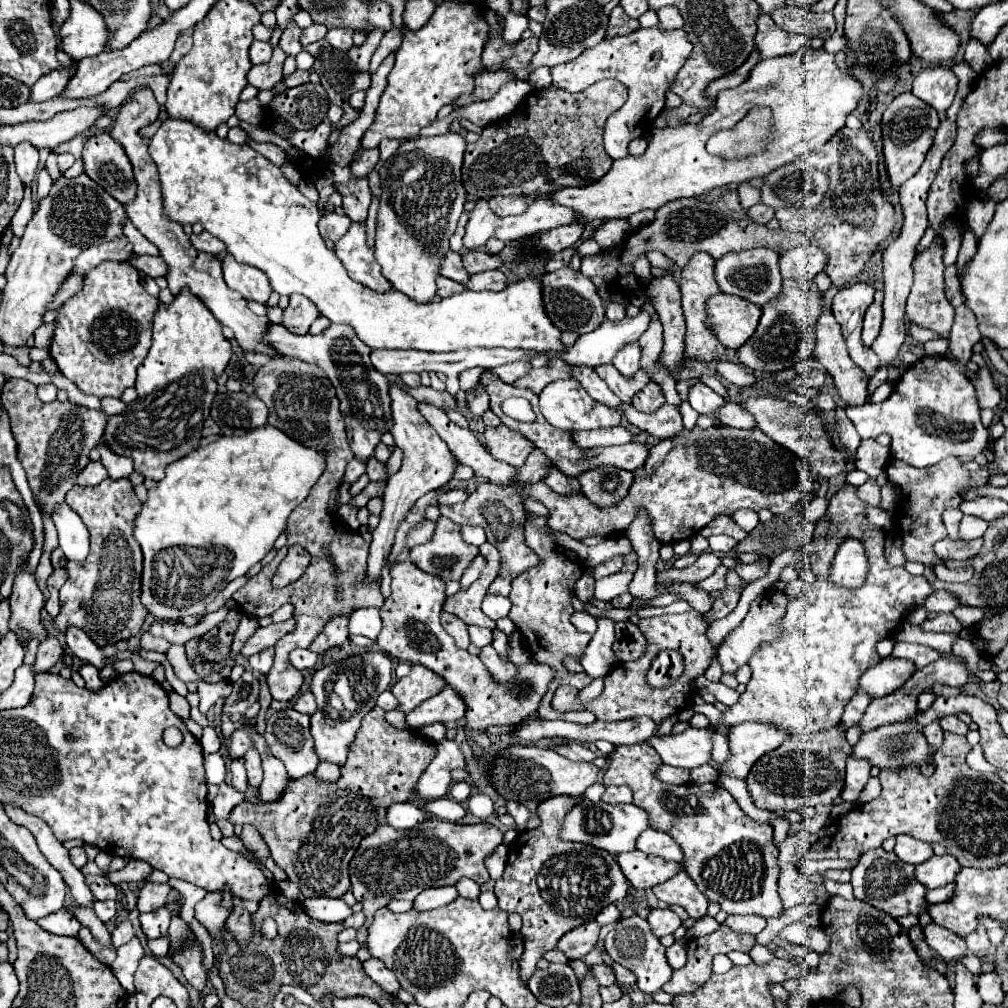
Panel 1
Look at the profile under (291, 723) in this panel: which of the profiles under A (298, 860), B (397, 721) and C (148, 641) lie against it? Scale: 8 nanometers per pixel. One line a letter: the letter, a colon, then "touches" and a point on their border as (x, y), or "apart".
A: touches (303, 776)
B: apart
C: apart

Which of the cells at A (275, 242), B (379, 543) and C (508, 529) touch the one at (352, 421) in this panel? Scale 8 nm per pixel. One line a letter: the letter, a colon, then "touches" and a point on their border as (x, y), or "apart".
A: touches (353, 332)
B: touches (390, 407)
C: apart

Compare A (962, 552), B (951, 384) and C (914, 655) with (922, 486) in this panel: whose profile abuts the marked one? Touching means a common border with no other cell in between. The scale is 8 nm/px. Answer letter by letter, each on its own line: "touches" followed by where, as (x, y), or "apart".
A: touches (935, 551)
B: touches (926, 466)
C: apart

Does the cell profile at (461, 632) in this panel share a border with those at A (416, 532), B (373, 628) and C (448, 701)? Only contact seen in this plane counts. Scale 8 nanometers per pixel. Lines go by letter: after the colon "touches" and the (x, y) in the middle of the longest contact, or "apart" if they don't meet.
A: touches (449, 634)
B: apart
C: apart

